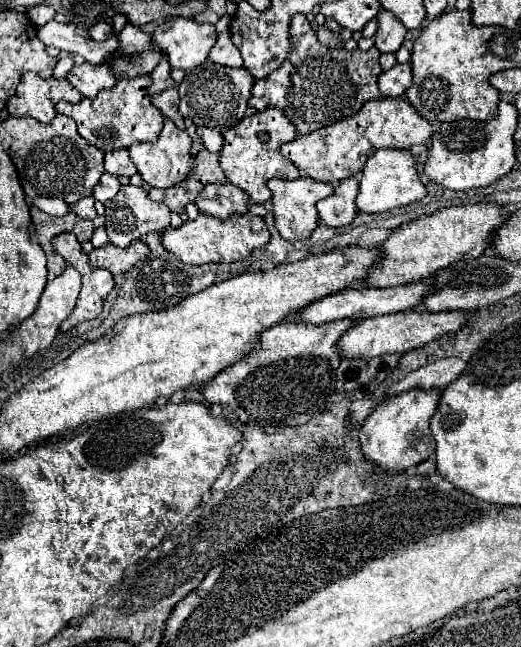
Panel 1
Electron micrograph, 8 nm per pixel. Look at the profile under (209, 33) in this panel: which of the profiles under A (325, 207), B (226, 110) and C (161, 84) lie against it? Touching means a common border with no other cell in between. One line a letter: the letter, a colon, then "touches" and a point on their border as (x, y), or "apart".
A: apart
B: touches (197, 66)
C: touches (168, 61)

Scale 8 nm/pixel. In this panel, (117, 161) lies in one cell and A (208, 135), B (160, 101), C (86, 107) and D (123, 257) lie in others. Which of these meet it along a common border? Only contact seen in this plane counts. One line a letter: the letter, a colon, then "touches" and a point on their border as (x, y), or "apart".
A: apart
B: apart
C: touches (116, 149)
D: apart

